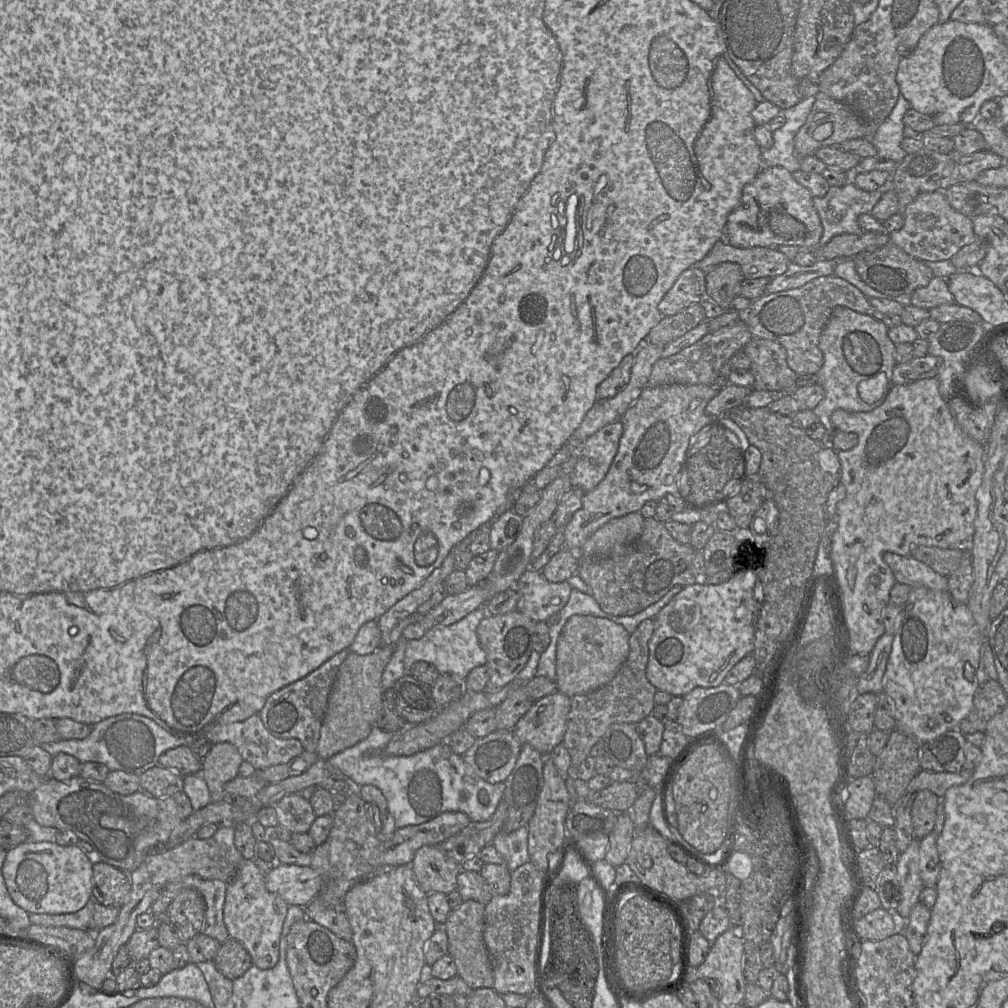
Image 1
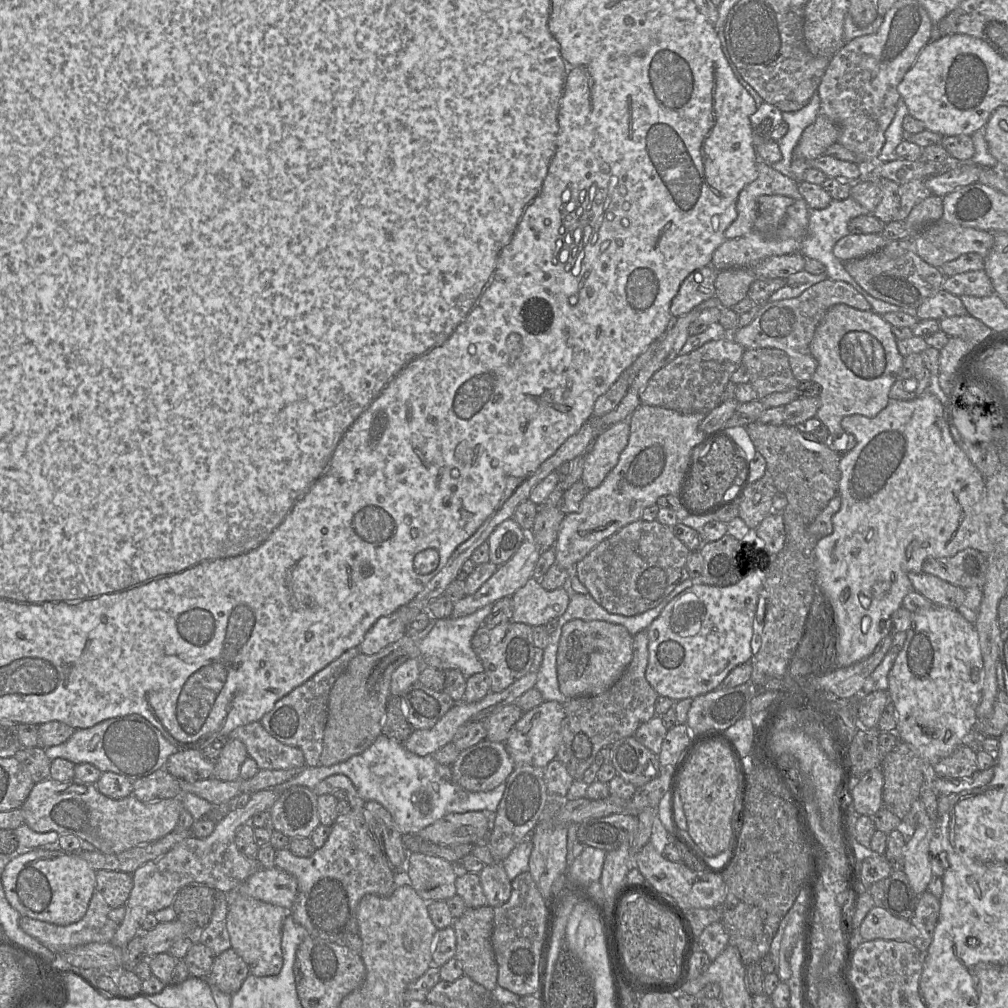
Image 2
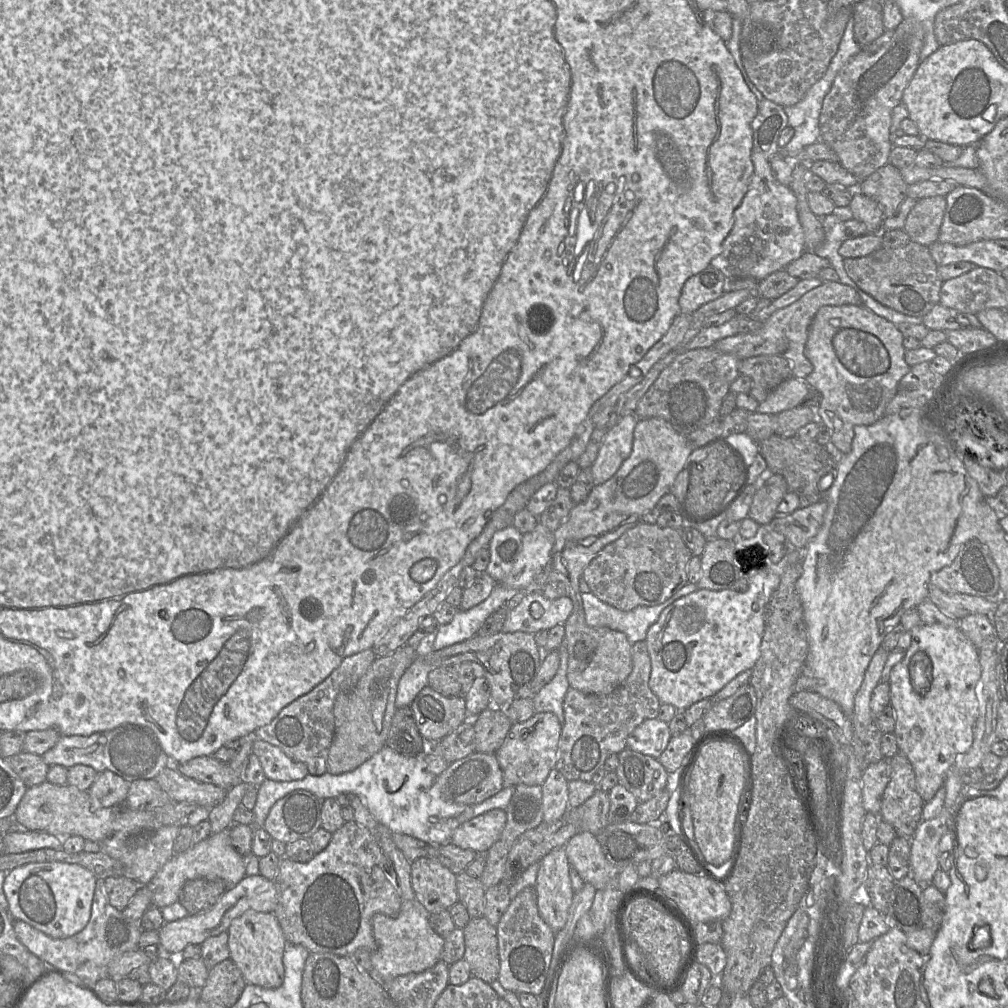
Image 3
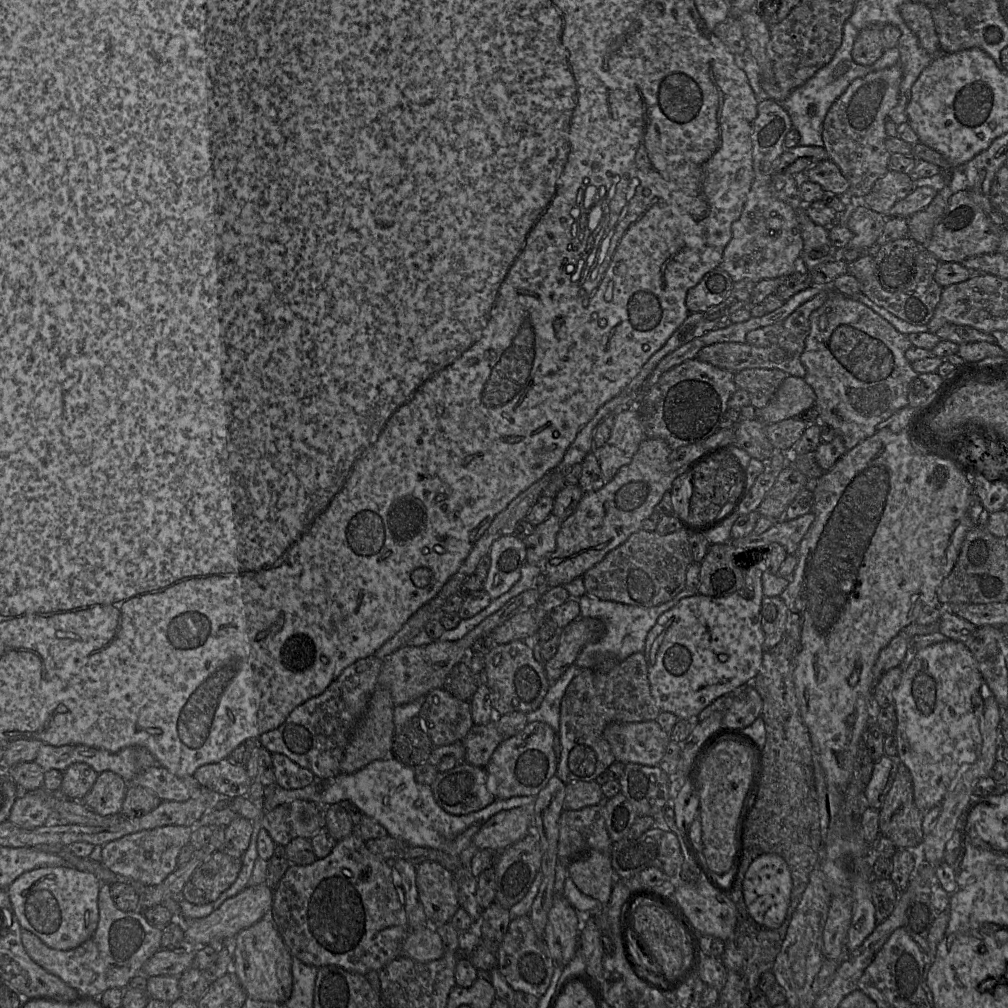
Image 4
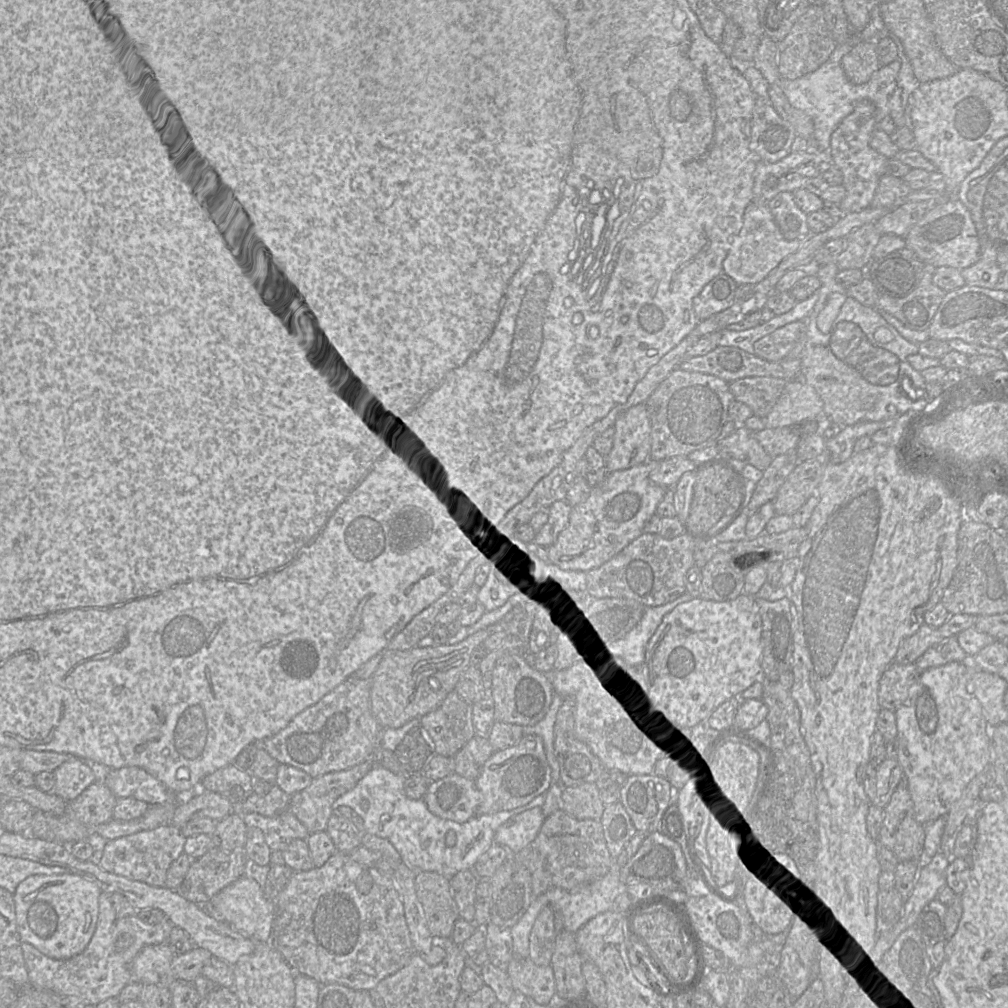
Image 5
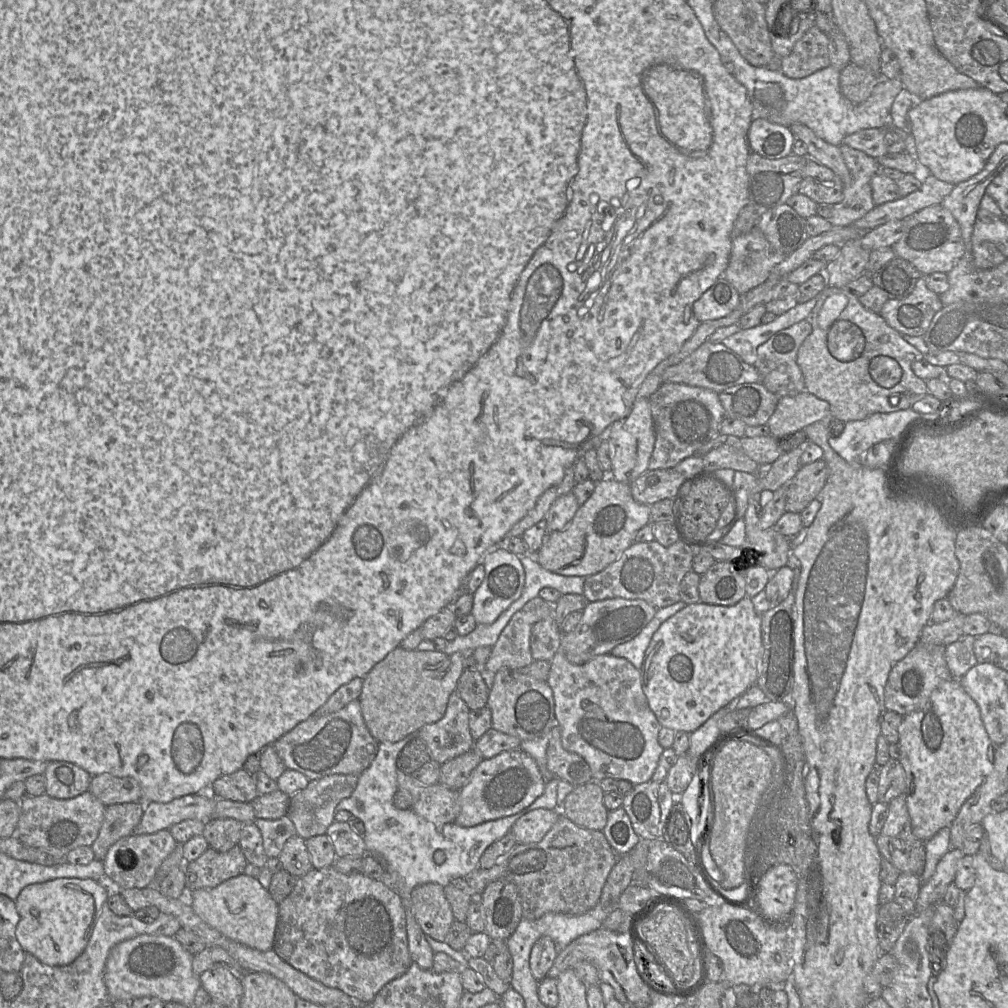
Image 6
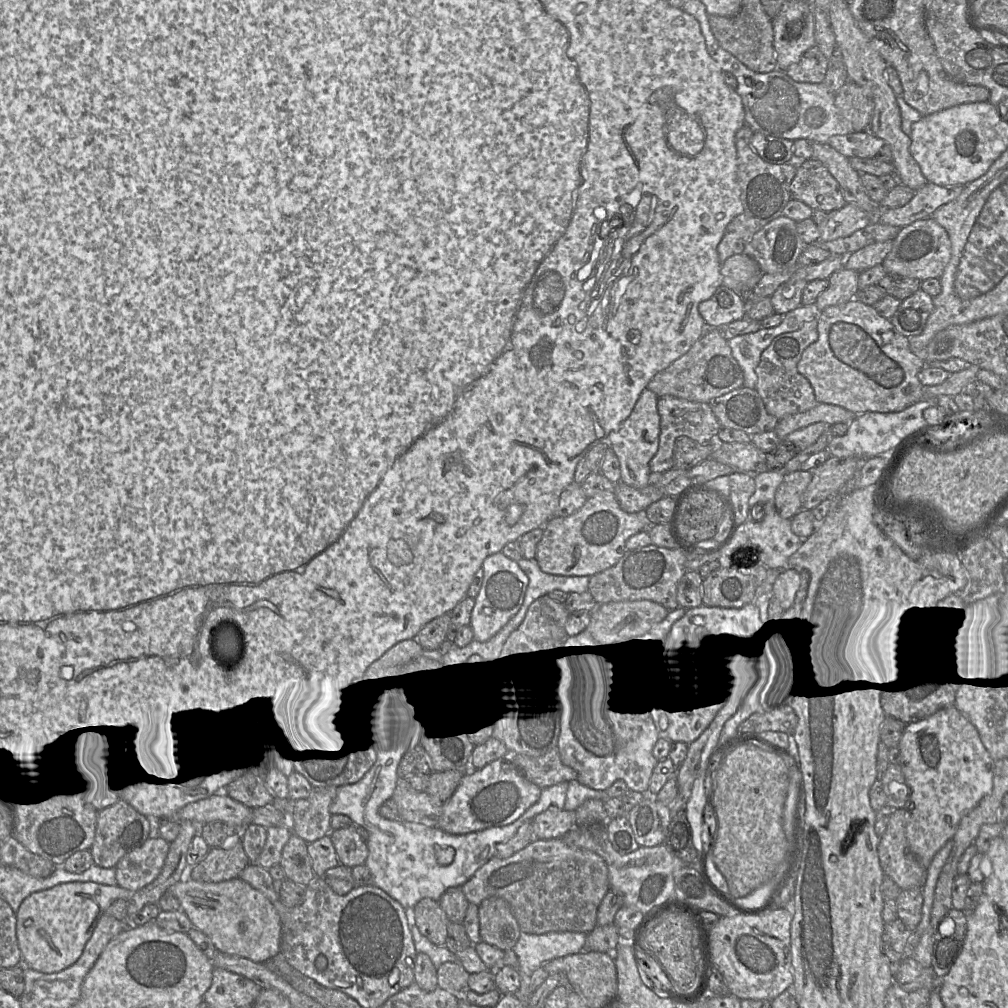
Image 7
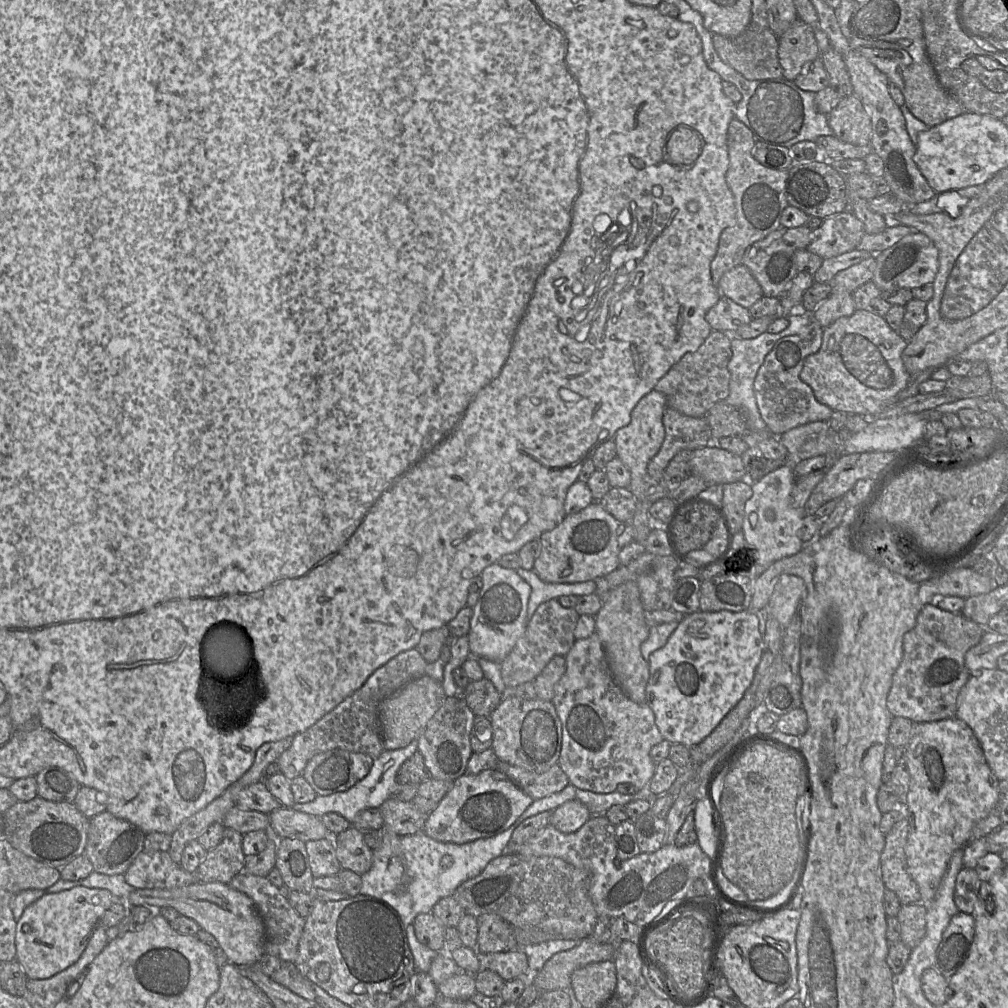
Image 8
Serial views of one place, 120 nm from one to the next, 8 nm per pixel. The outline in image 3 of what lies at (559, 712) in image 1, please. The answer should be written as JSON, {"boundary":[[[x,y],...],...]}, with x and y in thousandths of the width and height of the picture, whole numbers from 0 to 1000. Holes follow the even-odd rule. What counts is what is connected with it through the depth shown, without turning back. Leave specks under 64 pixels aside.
{"boundary":[[[547,706],[531,707],[524,714],[509,718],[496,742],[491,746],[499,768],[500,781],[520,778],[537,780],[554,753],[557,718]]]}

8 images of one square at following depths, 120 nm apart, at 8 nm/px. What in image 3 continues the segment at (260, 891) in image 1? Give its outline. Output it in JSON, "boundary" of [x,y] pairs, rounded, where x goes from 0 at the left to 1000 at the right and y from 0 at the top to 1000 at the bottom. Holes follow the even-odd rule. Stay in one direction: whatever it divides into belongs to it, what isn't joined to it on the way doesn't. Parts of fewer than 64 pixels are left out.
{"boundary":[[[246,903],[226,921],[228,951],[239,962],[245,975],[265,981],[277,980],[283,970],[281,956],[284,932],[272,906]]]}

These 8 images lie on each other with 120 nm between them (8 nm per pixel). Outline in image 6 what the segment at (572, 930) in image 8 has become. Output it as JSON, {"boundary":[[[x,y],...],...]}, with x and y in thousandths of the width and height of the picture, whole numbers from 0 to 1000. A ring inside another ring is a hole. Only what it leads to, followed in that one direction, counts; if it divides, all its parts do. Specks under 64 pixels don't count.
{"boundary":[[[556,807],[554,813],[533,836],[513,837],[486,862],[473,861],[467,868],[461,870],[470,886],[478,887],[481,880],[494,873],[503,873],[512,878],[518,898],[518,910],[533,913],[542,906],[557,906],[576,908],[594,896],[597,881],[613,848],[603,836],[599,826],[574,820]]]}

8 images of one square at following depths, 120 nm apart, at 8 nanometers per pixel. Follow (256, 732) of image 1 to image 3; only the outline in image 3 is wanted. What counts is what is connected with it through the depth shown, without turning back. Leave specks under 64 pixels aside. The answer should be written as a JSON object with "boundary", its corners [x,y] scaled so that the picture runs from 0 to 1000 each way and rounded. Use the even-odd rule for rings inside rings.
{"boundary":[[[250,731],[250,748],[253,748],[265,773],[279,776],[299,774],[306,768],[305,759],[287,752],[277,741]]]}

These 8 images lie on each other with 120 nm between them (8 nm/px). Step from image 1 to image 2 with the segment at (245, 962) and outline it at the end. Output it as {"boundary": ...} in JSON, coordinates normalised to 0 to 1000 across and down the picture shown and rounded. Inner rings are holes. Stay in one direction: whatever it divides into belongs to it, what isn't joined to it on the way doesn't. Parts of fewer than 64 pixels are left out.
{"boundary":[[[229,939],[213,949],[205,973],[209,979],[230,988],[247,966],[245,956]]]}

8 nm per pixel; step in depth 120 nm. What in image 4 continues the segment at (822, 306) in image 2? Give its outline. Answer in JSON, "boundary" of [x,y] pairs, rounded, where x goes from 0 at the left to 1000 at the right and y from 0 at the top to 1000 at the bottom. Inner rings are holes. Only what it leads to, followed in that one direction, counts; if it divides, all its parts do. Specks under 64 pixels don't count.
{"boundary":[[[825,285],[817,286],[810,294],[794,303],[776,319],[776,328],[771,338],[763,343],[752,344],[741,339],[715,339],[698,343],[690,355],[727,370],[745,365],[773,366],[783,373],[798,375],[800,366],[795,359],[795,351],[804,329],[804,313],[819,300],[825,290],[829,290]]]}

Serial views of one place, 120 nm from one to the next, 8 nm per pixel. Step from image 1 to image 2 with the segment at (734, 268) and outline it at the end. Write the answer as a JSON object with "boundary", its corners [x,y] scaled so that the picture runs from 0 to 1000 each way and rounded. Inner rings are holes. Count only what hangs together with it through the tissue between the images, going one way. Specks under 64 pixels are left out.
{"boundary":[[[747,266],[713,269],[709,278],[709,295],[717,305],[726,306],[742,295],[743,285],[750,277]]]}

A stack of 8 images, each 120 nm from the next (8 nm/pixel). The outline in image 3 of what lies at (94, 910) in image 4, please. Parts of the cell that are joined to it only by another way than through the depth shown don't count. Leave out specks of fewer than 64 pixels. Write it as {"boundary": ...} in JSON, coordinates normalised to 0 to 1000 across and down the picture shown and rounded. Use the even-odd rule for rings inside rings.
{"boundary":[[[63,855],[29,856],[7,865],[3,884],[9,897],[9,907],[55,932],[63,932],[86,918],[96,871],[87,862]]]}

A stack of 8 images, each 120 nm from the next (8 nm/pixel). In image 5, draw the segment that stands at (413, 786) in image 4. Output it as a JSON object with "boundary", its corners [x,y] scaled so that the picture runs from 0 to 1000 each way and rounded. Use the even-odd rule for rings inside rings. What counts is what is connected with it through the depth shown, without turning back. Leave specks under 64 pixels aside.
{"boundary":[[[379,760],[370,761],[353,780],[338,789],[330,797],[330,804],[338,800],[345,800],[361,814],[362,824],[377,831],[384,832],[398,849],[399,855],[410,864],[433,865],[444,872],[458,863],[467,863],[474,850],[490,835],[490,828],[496,818],[508,810],[530,801],[538,801],[541,788],[531,791],[525,797],[508,804],[496,805],[489,808],[470,809],[462,815],[454,816],[438,813],[429,808],[419,793],[410,794],[401,786],[403,769],[395,769]]]}

